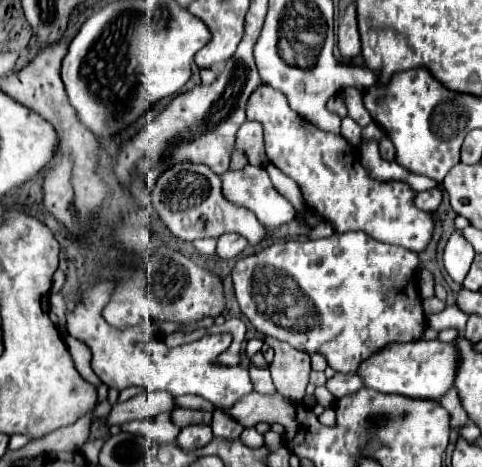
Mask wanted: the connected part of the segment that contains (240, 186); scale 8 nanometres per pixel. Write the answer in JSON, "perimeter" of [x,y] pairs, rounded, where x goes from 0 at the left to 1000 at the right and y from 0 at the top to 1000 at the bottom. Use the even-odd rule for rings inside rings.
{"perimeter":[[[506,355],[502,364],[494,368],[469,368],[461,377],[461,390],[465,390],[465,420],[477,428],[477,433],[490,433],[498,441],[510,441],[515,450],[523,450],[531,458],[531,467],[539,471],[539,480],[556,493],[568,493],[568,488],[581,488],[585,480],[602,475],[614,467],[614,450],[610,441],[564,398],[560,381],[556,381],[556,368],[544,360],[544,355]]]}

